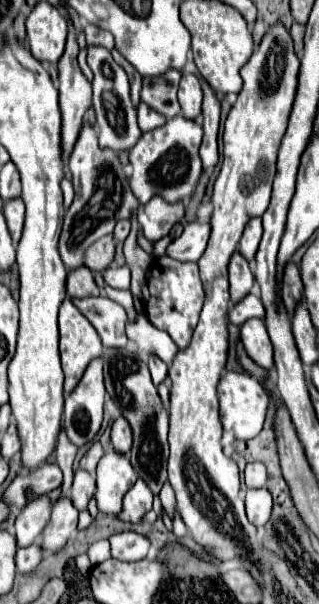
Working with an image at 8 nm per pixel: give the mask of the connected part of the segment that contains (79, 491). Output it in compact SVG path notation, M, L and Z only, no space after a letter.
M77 469L75 471L75 479L73 479L73 487L71 487L71 499L73 499L73 505L83 511L87 509L87 503L89 499L93 497L95 493L95 477L83 469Z

